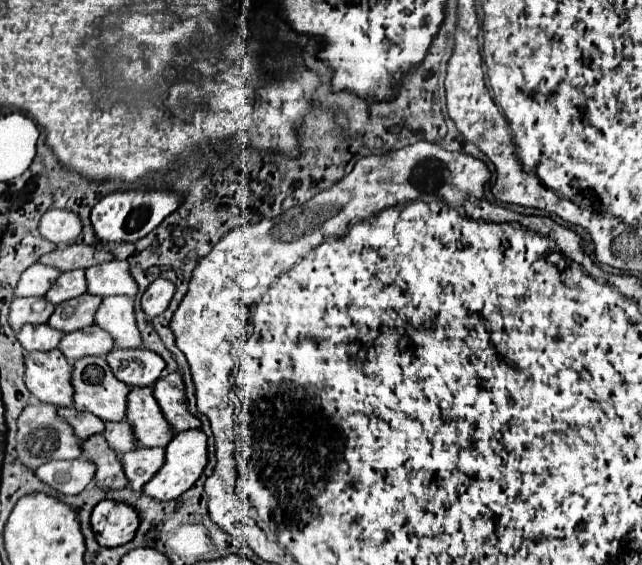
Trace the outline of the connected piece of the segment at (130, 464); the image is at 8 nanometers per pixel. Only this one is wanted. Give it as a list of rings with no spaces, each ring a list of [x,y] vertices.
[[[137,447],[123,455],[123,469],[129,479],[129,485],[135,491],[141,491],[143,485],[163,467],[165,449],[161,447]]]

